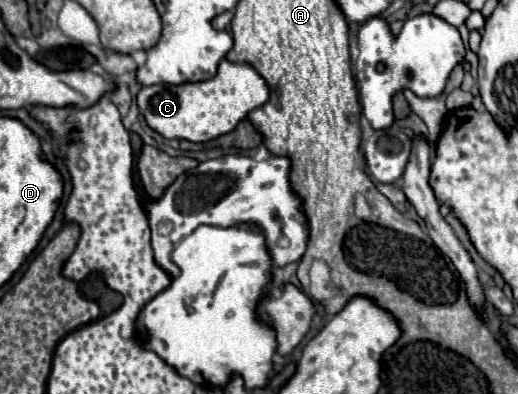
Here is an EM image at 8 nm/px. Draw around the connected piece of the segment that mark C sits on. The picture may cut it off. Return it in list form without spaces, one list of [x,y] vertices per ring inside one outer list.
[[[222,61],[218,73],[200,83],[186,85],[150,85],[136,95],[140,113],[150,129],[166,139],[186,139],[192,143],[206,143],[224,133],[230,133],[246,115],[268,101],[268,85],[250,65]]]

